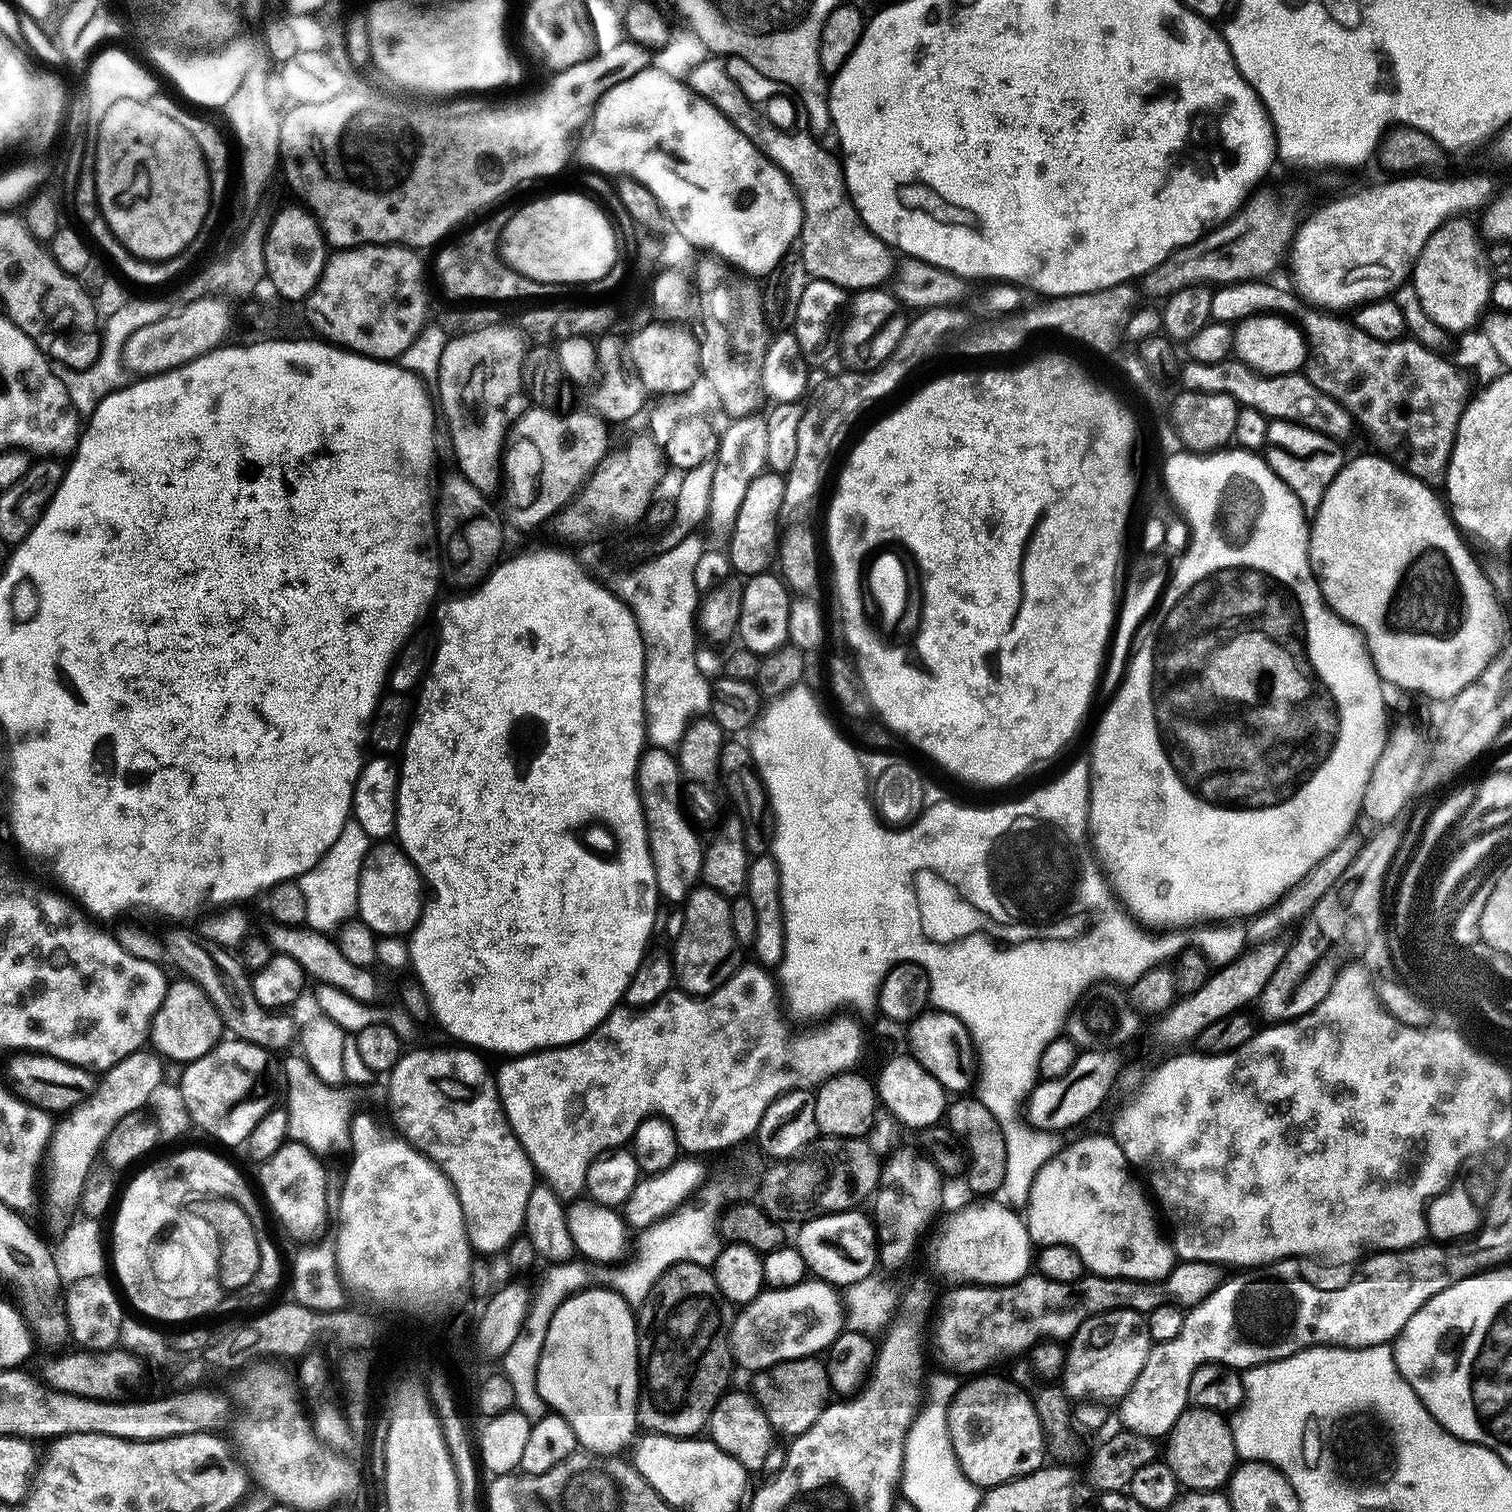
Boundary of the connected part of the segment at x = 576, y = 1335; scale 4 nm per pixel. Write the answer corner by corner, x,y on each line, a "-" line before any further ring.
607,1286
575,1292
554,1310
538,1362
538,1388
545,1405
570,1422
581,1449
589,1448
586,1449
589,1453
605,1458
623,1453
620,1451
633,1443
638,1432
636,1406
642,1392
642,1348
640,1352
636,1345
636,1320
632,1317
632,1308
629,1301

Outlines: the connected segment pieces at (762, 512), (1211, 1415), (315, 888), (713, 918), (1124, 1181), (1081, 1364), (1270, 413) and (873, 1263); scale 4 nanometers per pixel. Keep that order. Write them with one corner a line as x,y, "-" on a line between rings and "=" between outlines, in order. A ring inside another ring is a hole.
762,471
750,482
746,494
743,495
732,536
726,541
728,560
734,571
741,572
741,577
747,578
757,576
759,572
767,572
777,559
776,519
782,516
784,481
785,477
777,472
=
1195,1406
1185,1408
1168,1432
1166,1443
1168,1445
1162,1448
1163,1463
1170,1466
1177,1485
1184,1490
1215,1492
1223,1489
1238,1463
1232,1425
1223,1412
=
349,819
342,834
338,834
334,846
326,850
324,857
309,872
298,877
302,895
306,900
305,921
313,932
335,933
340,925
357,915
359,876
362,874
369,849
370,841
366,830
362,830
356,820
=
707,886
693,888
684,901
684,921
680,924
676,945
670,948
672,971
679,991
690,996
708,996
722,987
736,973
736,969
741,967
742,946
730,922
731,909
729,897
=
1111,1135
1084,1136
1073,1144
1065,1143
1060,1153
1038,1170
1030,1186
1028,1206
1022,1216
1028,1237
1036,1246
1070,1246
1089,1273
1159,1282
1172,1273
1178,1257
1160,1233
1153,1201
1140,1193
1139,1183
=
1131,1308
1100,1312
1097,1316
1086,1318
1086,1322
1082,1322
1082,1326
1078,1326
1078,1330
1066,1344
1062,1373
1062,1387
1065,1393
1072,1398
1075,1396
1082,1396
1078,1398
1100,1398
1096,1396
1102,1396
1106,1400
1119,1401
1134,1386
1138,1374
1142,1374
1153,1343
1148,1333
1147,1319
1141,1313
1133,1312
=
1235,358
1222,362
1188,360
1185,365
1181,367
1180,375
1181,387
1187,391
1230,394
1241,407
1256,409
1268,419
1294,421
1315,432
1326,434
1337,442
1344,441
1354,429
1349,412
1329,395
1322,394
1302,372
1266,376
=
863,1211
830,1212
826,1216
815,1216
812,1220
805,1220
796,1232
794,1246
802,1254
804,1267
815,1279
823,1280
833,1286
847,1286
867,1276
873,1275
878,1268
878,1241
873,1221
863,1216

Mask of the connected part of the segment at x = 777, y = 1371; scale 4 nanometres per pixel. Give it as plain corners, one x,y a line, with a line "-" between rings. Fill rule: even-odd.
806,1356
783,1361
757,1371
751,1378
752,1399
766,1414
773,1433
780,1435
781,1432
782,1435
788,1436
787,1438
798,1437
806,1430
810,1430
810,1426
814,1426
814,1422
824,1413
830,1400
828,1369
825,1361
820,1358

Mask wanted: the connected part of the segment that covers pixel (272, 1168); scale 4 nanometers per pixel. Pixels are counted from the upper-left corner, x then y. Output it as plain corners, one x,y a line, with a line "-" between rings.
285,1142
260,1168
260,1188
265,1205
272,1207
280,1224
298,1242
312,1242
328,1224
328,1172
319,1155
304,1144

